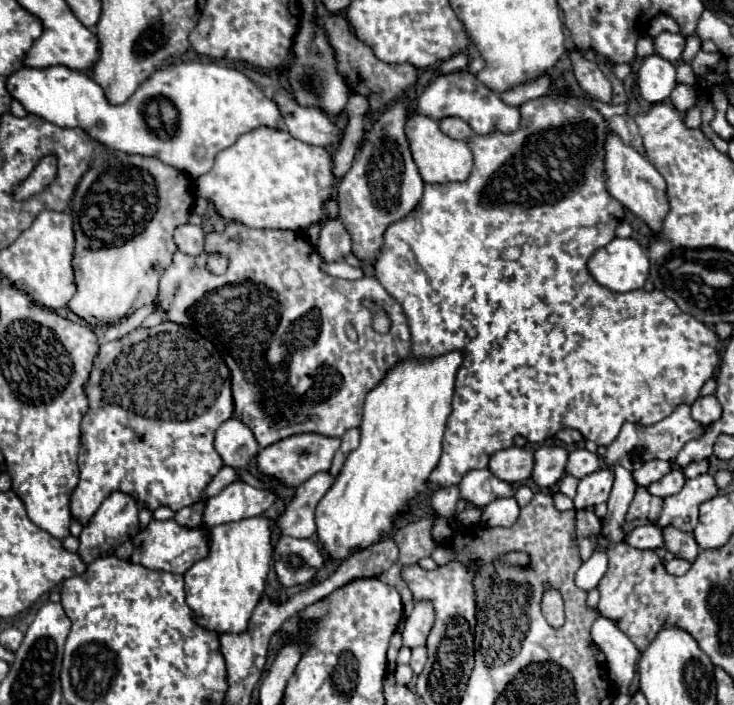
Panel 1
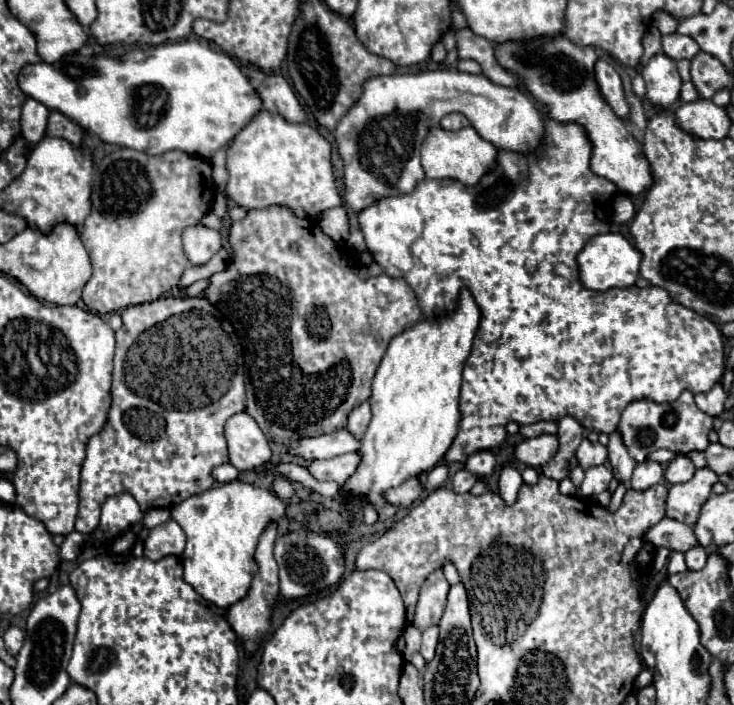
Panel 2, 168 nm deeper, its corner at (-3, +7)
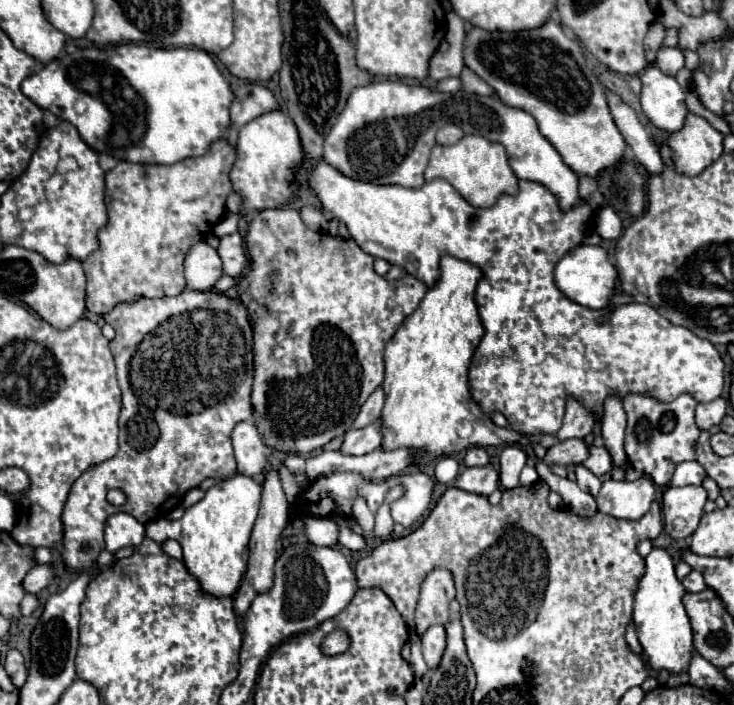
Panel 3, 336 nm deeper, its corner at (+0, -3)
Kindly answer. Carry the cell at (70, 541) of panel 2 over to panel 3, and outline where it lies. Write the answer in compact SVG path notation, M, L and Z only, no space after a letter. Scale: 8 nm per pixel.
M36 565L32 567L32 571L28 571L28 575L24 577L24 591L26 593L38 593L44 587L50 585L54 577L54 571L48 565Z

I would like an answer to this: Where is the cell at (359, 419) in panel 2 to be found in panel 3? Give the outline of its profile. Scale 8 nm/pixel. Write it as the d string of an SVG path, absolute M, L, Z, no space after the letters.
M378 387L370 397L368 397L368 401L362 405L362 409L360 409L360 413L358 413L358 417L356 417L356 421L354 421L354 427L366 427L366 425L370 425L374 419L378 419L380 417L380 411L382 411L382 407L384 407L384 389L382 387Z

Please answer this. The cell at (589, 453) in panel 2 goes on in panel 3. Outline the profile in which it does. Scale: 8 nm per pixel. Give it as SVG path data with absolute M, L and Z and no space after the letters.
M592 447L590 457L582 465L588 467L596 477L604 477L614 467L612 465L612 455L610 455L610 451L606 447Z

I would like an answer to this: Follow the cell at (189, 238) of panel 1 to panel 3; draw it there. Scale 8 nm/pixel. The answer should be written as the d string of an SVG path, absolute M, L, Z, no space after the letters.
M200 241L190 249L184 261L184 269L190 289L210 291L222 277L222 259L216 249L212 249L206 241Z

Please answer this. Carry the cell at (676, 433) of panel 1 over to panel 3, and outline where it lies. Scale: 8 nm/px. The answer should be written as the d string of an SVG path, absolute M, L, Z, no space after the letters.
M628 393L624 397L624 409L628 415L624 449L632 469L650 477L656 485L670 485L674 469L678 463L696 459L696 441L700 429L694 421L696 401L692 395L678 395L674 401L664 403L650 395Z

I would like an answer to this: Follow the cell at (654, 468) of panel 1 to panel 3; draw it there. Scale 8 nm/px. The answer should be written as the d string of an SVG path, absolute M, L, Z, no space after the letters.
M648 477L636 481L606 479L596 495L598 511L616 519L640 519L654 501L654 483Z

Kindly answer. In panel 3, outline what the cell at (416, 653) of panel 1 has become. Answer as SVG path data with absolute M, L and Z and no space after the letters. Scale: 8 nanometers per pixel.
M432 625L424 635L422 635L422 651L424 651L424 659L428 669L436 669L442 653L446 647L446 631L444 625Z

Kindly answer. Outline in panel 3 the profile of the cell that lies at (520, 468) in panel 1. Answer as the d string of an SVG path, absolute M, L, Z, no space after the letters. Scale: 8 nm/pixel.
M566 439L554 447L548 449L546 453L546 463L552 465L578 465L584 463L584 459L588 459L588 451L590 445L584 439Z

